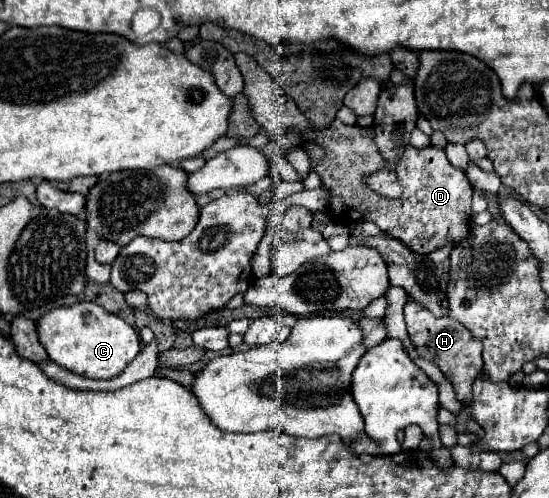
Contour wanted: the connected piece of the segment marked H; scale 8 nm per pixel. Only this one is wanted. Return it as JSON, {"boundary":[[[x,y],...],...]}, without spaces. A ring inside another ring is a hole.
{"boundary":[[[409,300],[405,304],[405,324],[407,324],[409,340],[415,344],[419,356],[435,362],[443,374],[451,374],[447,378],[453,382],[457,398],[461,402],[469,400],[473,378],[477,378],[479,372],[483,370],[481,344],[475,338],[471,338],[469,330],[465,330],[465,326],[461,326],[461,322],[457,322],[449,316],[435,318],[429,310],[425,310],[423,306],[417,306],[417,302],[413,302],[413,300]]]}

